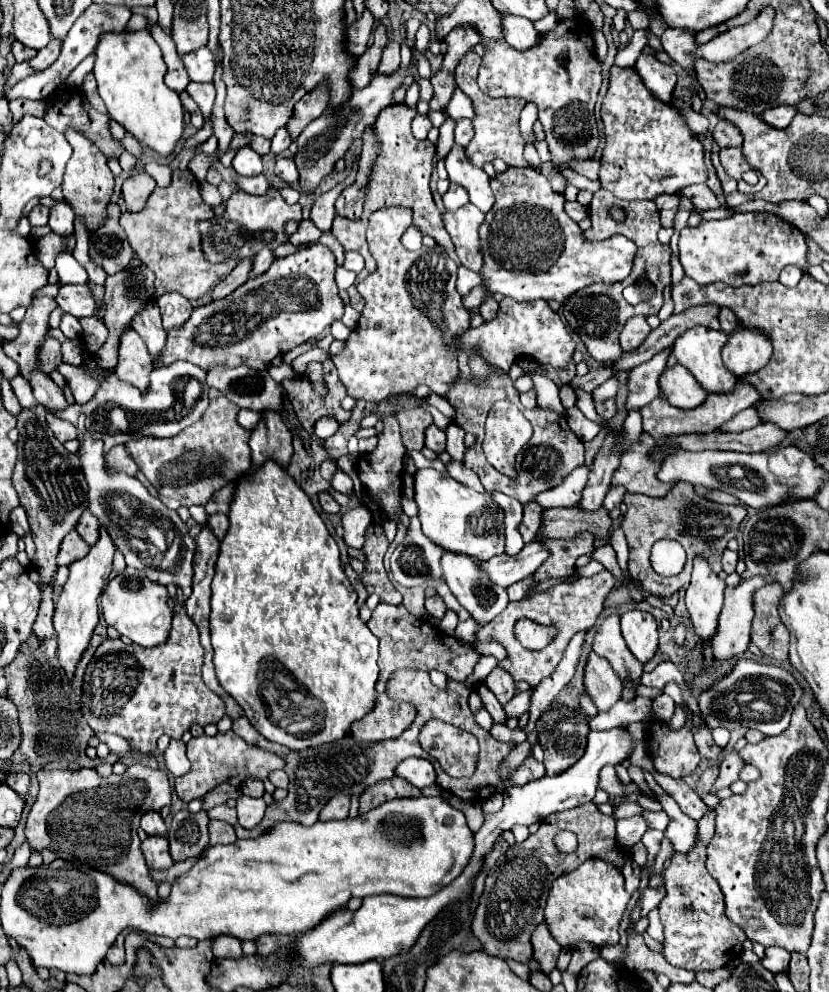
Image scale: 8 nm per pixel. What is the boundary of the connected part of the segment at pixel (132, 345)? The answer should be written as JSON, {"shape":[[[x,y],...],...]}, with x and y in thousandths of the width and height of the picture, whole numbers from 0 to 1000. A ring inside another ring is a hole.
{"shape":[[[156,332],[146,340],[144,368],[139,370],[141,382],[165,390],[168,394],[177,394],[182,374],[185,374],[185,362],[180,358],[175,346],[160,332]]]}

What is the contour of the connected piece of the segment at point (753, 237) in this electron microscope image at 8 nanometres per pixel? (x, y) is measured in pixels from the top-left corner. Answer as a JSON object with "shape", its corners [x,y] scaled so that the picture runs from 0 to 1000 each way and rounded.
{"shape":[[[889,215],[872,223],[846,223],[841,229],[824,229],[819,239],[819,261],[826,277],[846,287],[872,283],[882,289],[937,283],[947,267],[964,267],[973,273],[973,247],[969,235],[932,215]]]}

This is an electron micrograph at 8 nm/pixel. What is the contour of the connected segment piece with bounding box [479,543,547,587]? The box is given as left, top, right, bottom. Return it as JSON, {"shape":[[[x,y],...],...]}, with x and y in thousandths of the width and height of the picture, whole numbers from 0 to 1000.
{"shape":[[[638,547],[619,561],[600,559],[590,566],[580,566],[578,570],[592,582],[595,588],[614,592],[641,580],[657,564],[660,564],[660,553],[655,553],[650,547]]]}

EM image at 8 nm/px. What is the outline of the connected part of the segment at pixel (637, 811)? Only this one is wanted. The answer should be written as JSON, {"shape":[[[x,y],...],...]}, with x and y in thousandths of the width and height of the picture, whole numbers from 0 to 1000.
{"shape":[[[747,809],[742,816],[739,816],[739,824],[742,826],[749,826],[749,824],[764,824],[764,822],[773,822],[776,816],[768,811],[768,809]]]}

